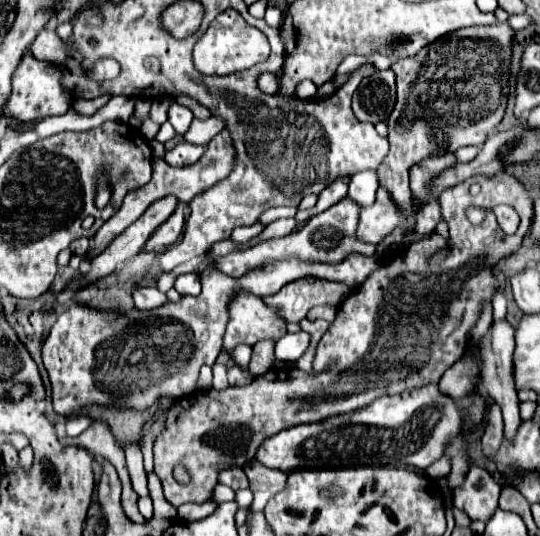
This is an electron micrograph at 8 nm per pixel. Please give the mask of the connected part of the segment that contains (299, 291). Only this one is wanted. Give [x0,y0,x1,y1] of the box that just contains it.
[264,276,350,322]

